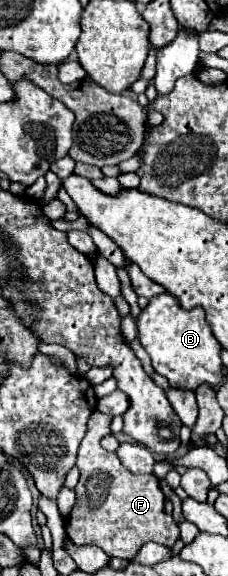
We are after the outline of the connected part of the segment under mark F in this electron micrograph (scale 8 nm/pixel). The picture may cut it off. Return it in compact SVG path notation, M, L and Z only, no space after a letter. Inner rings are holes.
M93 412L87 422L87 434L79 446L77 468L81 470L81 478L75 488L77 502L65 520L67 538L77 546L99 546L107 556L117 556L123 560L133 560L145 542L157 542L157 544L171 548L179 540L179 528L177 528L173 516L165 514L165 496L159 488L159 480L155 478L155 474L129 472L119 462L115 452L107 452L101 446L101 438L109 436L109 432L111 432L111 416L107 416L103 412Z

